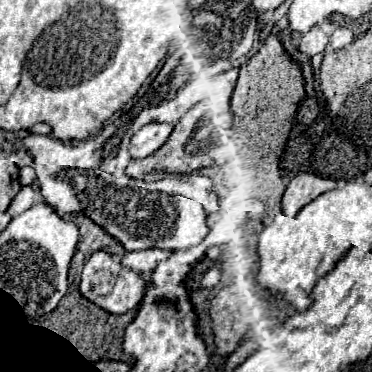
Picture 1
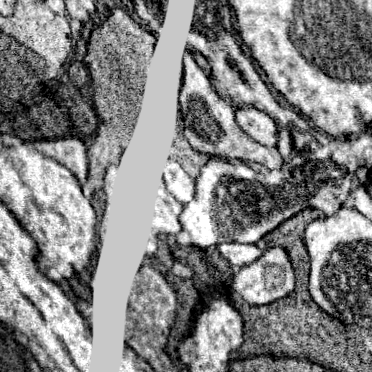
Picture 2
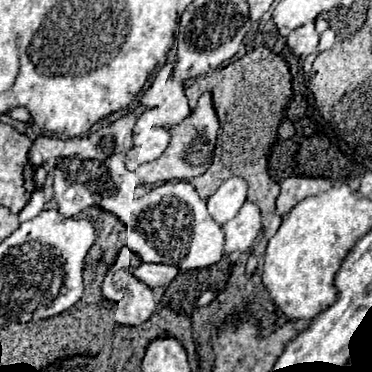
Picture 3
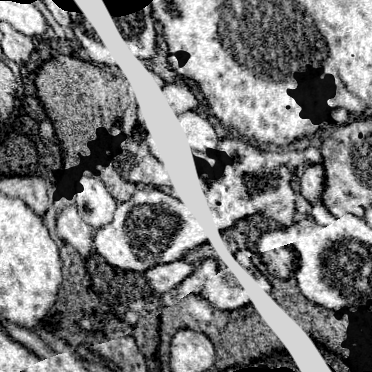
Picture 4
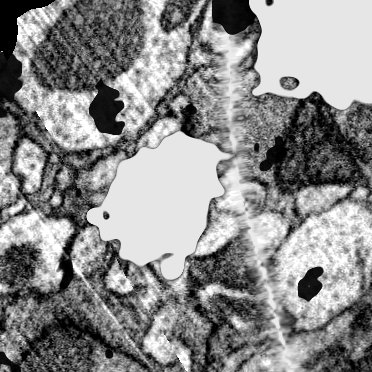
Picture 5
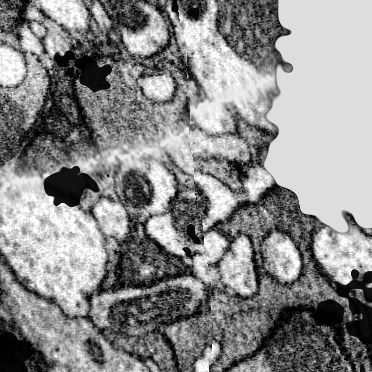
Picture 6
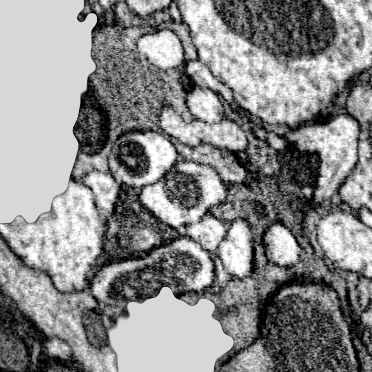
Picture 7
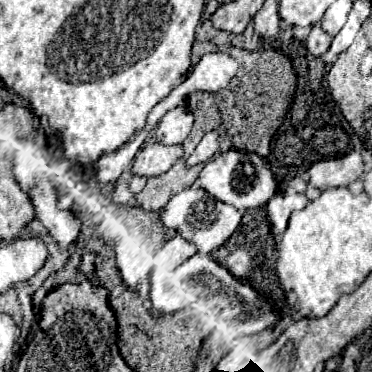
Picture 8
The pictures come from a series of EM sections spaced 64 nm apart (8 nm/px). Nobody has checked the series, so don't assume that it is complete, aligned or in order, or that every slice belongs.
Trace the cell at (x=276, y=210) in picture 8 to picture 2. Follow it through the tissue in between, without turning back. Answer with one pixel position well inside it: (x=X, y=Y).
(x=163, y=211)

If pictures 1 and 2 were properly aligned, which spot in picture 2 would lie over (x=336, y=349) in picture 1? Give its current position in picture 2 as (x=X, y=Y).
(x=23, y=318)

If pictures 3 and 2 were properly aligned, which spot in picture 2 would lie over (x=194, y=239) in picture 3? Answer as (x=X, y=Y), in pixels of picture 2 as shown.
(x=206, y=215)

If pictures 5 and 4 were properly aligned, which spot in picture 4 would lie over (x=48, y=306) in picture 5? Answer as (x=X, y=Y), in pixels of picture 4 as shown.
(x=321, y=308)

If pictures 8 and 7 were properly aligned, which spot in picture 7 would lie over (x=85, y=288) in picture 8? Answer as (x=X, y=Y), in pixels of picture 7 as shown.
(x=284, y=269)

